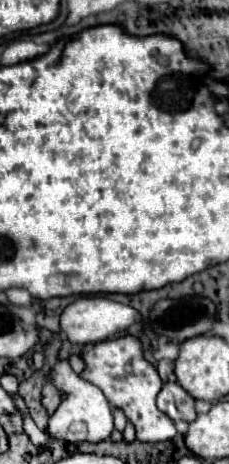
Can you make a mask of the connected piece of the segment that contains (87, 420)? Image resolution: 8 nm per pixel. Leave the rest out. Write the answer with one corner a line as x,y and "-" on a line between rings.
57,361
53,365
53,369
49,371
47,379
59,387
61,391
67,393
67,399
57,407
57,411
49,417
47,423
47,437
49,439
59,439
59,441
67,441
67,443
99,443
109,439
111,431
113,431
113,415
111,415
111,407
105,399
105,395
91,383
87,383
85,379
81,379
67,361

